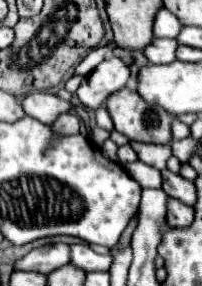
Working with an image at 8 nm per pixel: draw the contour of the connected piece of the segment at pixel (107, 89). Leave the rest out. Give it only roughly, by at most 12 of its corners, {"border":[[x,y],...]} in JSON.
{"border":[[107,56],[77,88],[83,106],[99,108],[129,80],[127,64]]}

